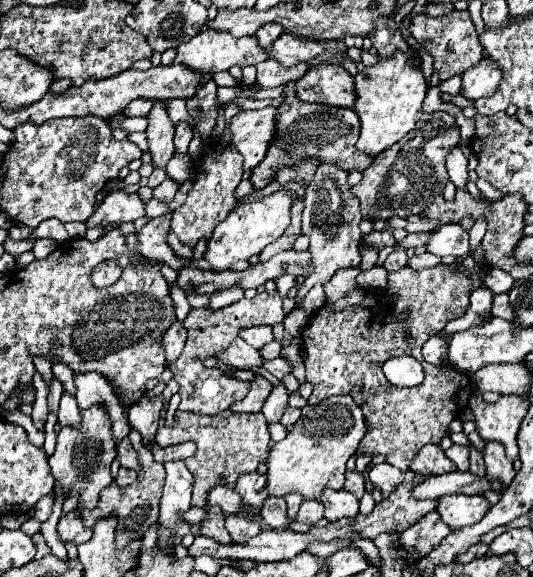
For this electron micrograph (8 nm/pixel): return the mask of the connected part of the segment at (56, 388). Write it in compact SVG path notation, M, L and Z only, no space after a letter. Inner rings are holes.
M53 377L53 381L51 381L51 391L49 391L49 407L51 407L51 411L55 411L55 413L57 413L57 401L61 399L61 393L63 393L63 385Z

